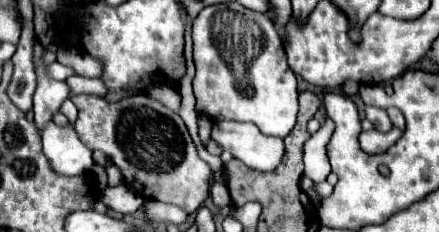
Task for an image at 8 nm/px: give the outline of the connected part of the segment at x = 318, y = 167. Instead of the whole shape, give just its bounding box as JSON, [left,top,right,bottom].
[304,116,334,182]

